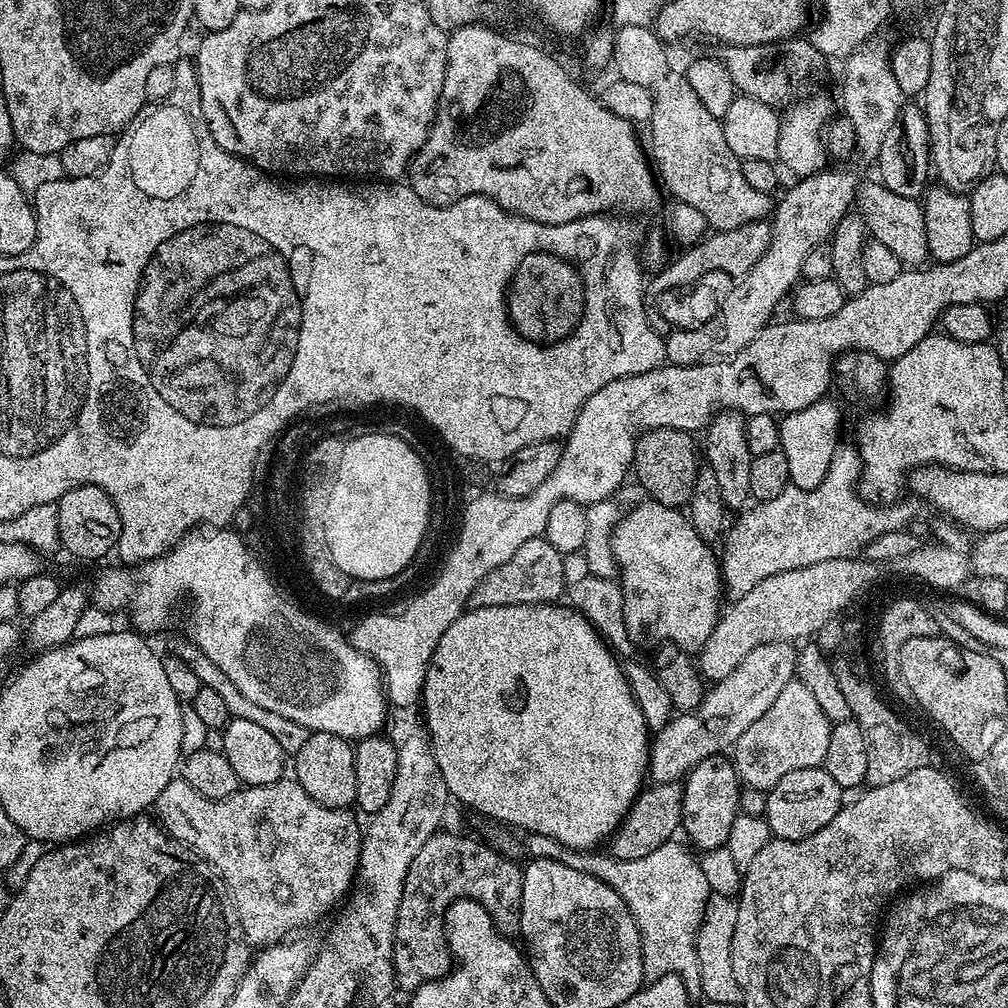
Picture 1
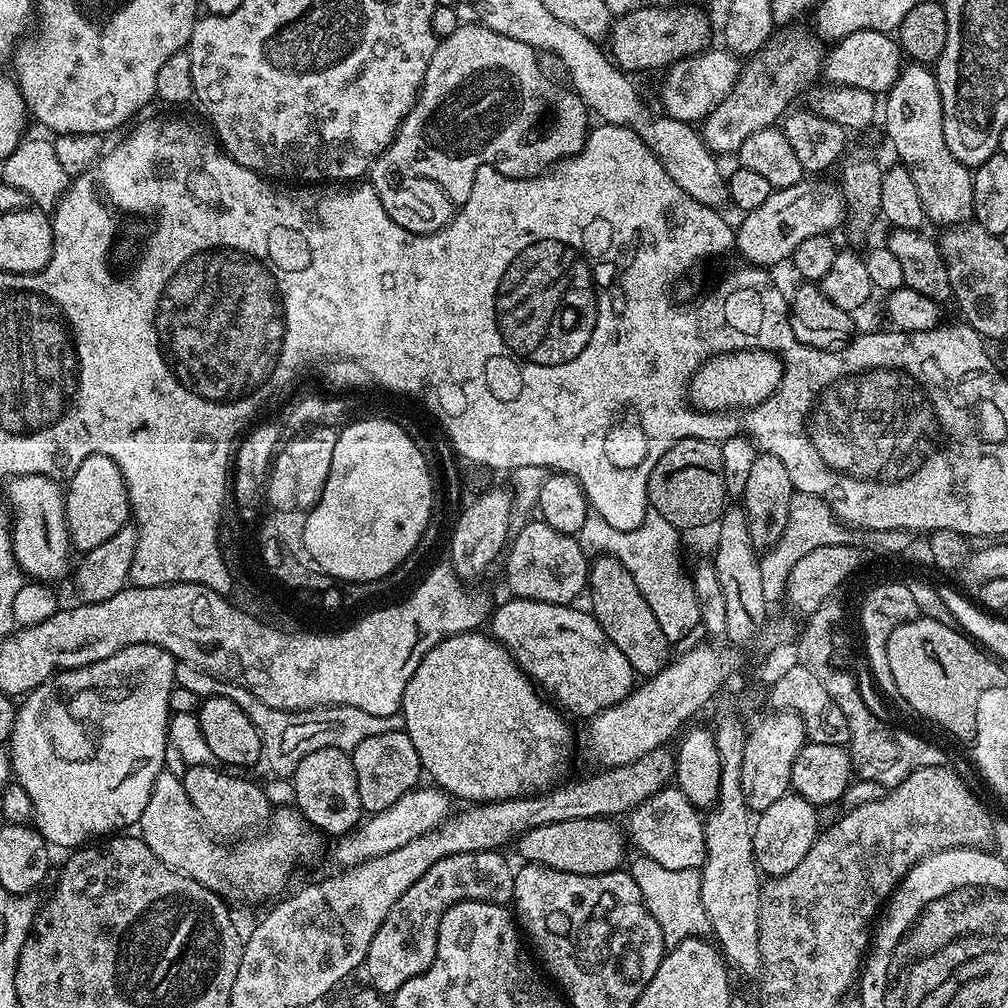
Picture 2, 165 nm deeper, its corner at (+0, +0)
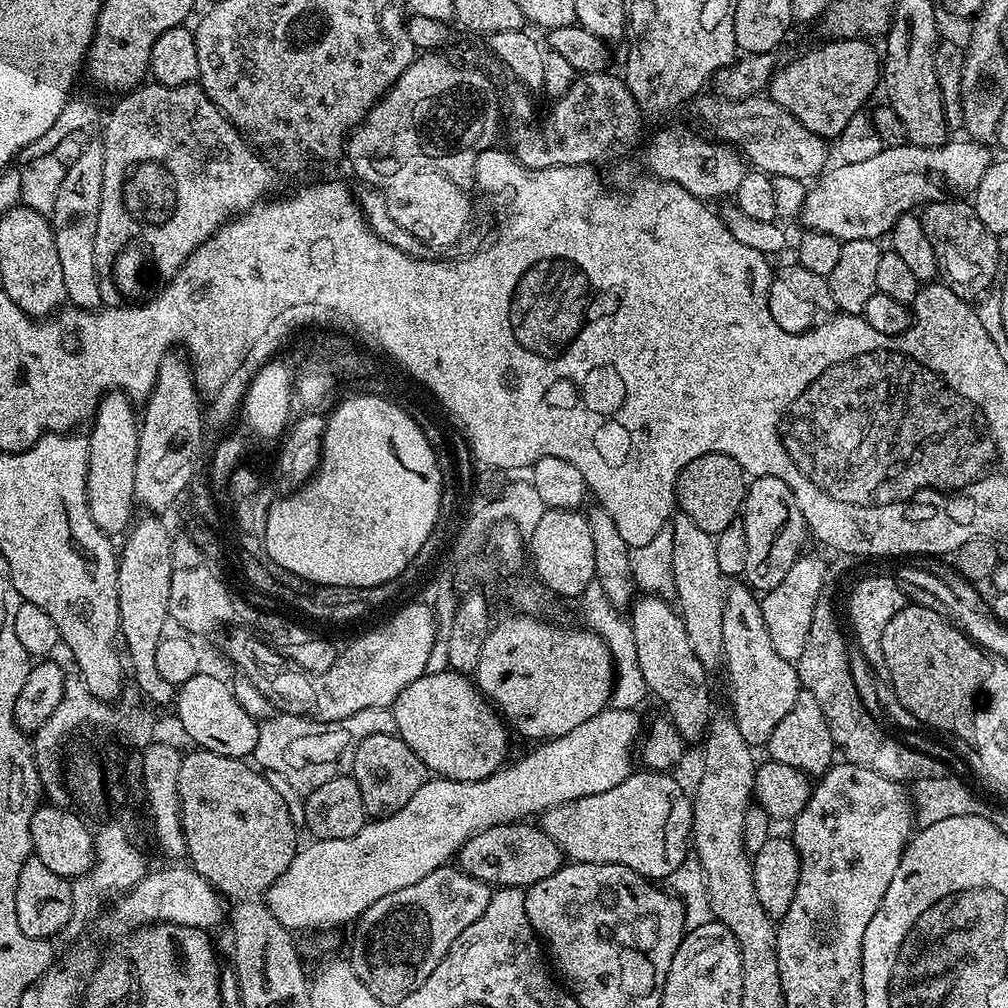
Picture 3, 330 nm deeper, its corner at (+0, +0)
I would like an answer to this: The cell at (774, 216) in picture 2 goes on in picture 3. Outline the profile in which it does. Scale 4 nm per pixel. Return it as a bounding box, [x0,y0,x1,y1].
[799,138,993,241]

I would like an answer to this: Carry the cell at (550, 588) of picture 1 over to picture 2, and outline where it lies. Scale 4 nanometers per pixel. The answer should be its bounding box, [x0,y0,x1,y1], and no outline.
[506,518,590,604]

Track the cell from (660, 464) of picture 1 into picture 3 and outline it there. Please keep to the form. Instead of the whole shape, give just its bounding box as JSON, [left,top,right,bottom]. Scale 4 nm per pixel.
[675,452,746,534]

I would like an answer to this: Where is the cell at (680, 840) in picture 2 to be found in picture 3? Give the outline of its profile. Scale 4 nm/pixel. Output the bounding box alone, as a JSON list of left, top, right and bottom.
[538,770,692,882]

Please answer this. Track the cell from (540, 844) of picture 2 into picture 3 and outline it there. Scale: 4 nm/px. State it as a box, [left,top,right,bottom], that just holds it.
[458,822,566,890]

